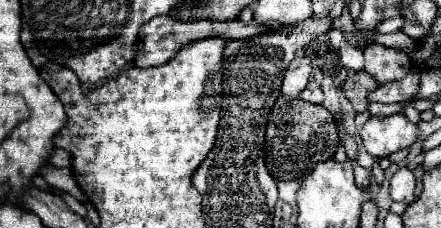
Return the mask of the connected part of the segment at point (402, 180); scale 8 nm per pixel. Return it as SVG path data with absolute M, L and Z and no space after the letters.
M406 167L400 169L398 173L394 173L394 177L390 179L390 195L394 201L412 203L414 201L414 187L416 187L416 177Z

